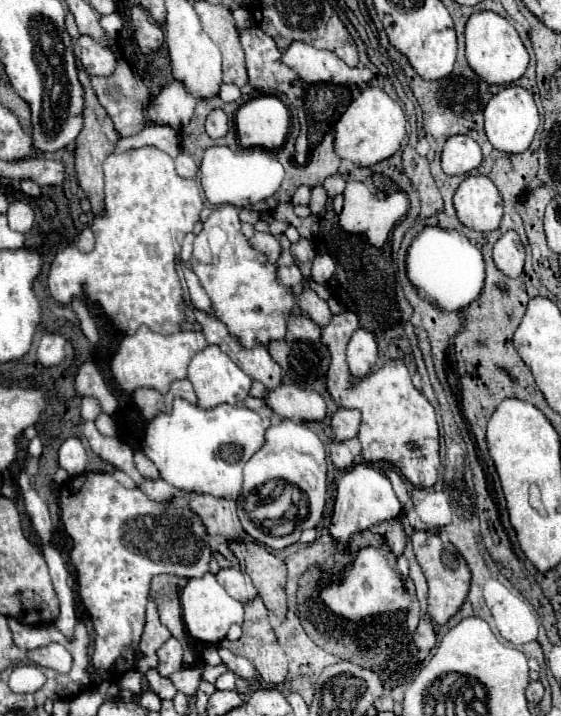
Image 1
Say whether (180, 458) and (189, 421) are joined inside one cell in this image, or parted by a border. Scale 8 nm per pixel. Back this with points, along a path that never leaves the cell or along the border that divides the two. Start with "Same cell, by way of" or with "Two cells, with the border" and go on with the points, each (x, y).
Same cell, by way of (192, 438)

